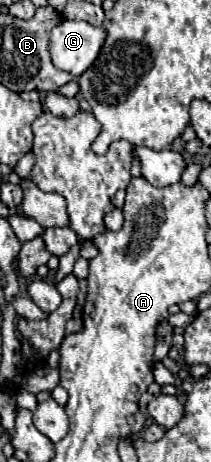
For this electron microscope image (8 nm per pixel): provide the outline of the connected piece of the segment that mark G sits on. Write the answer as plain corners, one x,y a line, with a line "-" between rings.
64,19
50,31
52,63
62,71
80,77
98,57
104,39
104,27
90,25
88,21

